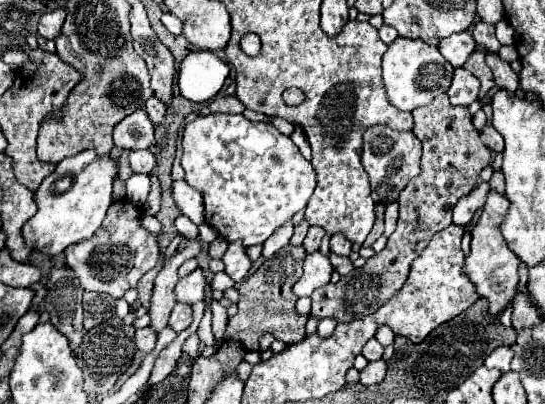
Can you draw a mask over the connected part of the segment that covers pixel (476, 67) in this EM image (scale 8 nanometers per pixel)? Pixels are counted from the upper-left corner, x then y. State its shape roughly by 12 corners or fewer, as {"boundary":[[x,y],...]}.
{"boundary":[[475,50],[463,68],[481,80],[483,96],[495,86],[485,54]]}

